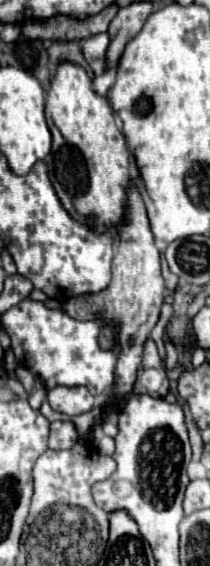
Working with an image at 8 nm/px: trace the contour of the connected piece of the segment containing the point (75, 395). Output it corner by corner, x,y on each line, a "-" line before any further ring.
55,386
53,390
47,392
47,402
53,410
63,412
67,416
77,416
85,414
93,408
95,398
89,394
85,386

